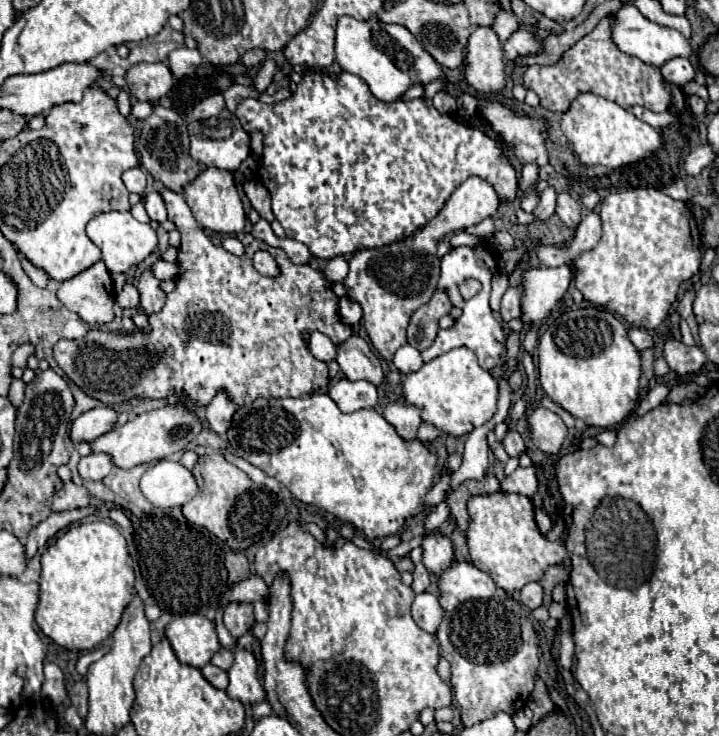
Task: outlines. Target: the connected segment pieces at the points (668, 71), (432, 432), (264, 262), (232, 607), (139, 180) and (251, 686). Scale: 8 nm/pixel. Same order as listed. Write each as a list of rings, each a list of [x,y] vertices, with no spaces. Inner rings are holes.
[[[680,56],[668,60],[668,62],[660,68],[660,72],[662,72],[662,76],[664,76],[666,80],[670,80],[670,82],[676,84],[676,86],[682,86],[684,82],[688,82],[688,80],[694,78],[694,68],[690,66],[690,60],[680,58]]]
[[[422,422],[422,426],[420,426],[420,430],[418,430],[418,440],[422,442],[422,444],[432,444],[436,438],[440,436],[440,432],[434,428],[434,426],[430,426],[430,424],[426,424],[426,422]]]
[[[256,252],[254,254],[254,268],[264,276],[276,276],[278,274],[278,266],[268,252]]]
[[[230,602],[224,608],[224,624],[226,624],[232,638],[244,636],[254,624],[252,604],[248,604],[248,602]]]
[[[130,168],[122,174],[122,182],[128,188],[128,192],[134,192],[134,194],[142,196],[144,188],[146,188],[146,174],[140,168]]]
[[[236,648],[234,664],[228,670],[230,684],[226,688],[226,694],[234,700],[240,700],[242,704],[260,704],[264,702],[264,690],[256,678],[256,660],[252,652]]]

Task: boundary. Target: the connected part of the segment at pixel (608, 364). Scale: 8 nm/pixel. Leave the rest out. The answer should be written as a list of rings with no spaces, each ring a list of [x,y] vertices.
[[[578,308],[558,316],[540,336],[538,374],[542,390],[574,418],[588,426],[612,428],[636,408],[640,354],[614,314],[602,308]]]

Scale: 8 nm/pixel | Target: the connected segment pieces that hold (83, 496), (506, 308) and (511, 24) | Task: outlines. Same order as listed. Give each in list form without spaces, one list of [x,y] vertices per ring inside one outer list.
[[[66,484],[62,490],[58,490],[52,500],[50,500],[50,510],[52,512],[64,512],[64,510],[74,510],[74,508],[82,508],[86,506],[90,500],[88,492],[80,486],[74,484]]]
[[[520,284],[518,286],[510,286],[502,298],[502,308],[500,314],[504,318],[504,322],[510,322],[512,318],[520,316],[520,300],[522,300],[524,292],[520,292]]]
[[[500,10],[500,12],[496,14],[496,18],[494,18],[492,30],[498,34],[498,38],[500,38],[502,42],[506,42],[506,40],[508,40],[508,36],[510,36],[514,30],[518,30],[518,28],[520,28],[520,24],[522,24],[522,22],[516,18],[516,14],[514,14],[514,12]]]

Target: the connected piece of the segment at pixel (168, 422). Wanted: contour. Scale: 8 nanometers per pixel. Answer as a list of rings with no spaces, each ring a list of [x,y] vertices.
[[[172,404],[160,410],[150,410],[146,414],[140,414],[128,420],[124,426],[112,428],[112,432],[106,432],[104,436],[92,442],[92,452],[106,452],[112,456],[114,466],[128,470],[138,464],[162,460],[184,450],[192,442],[192,438],[200,432],[200,428],[202,424],[196,420],[192,412],[188,412],[182,404]]]

